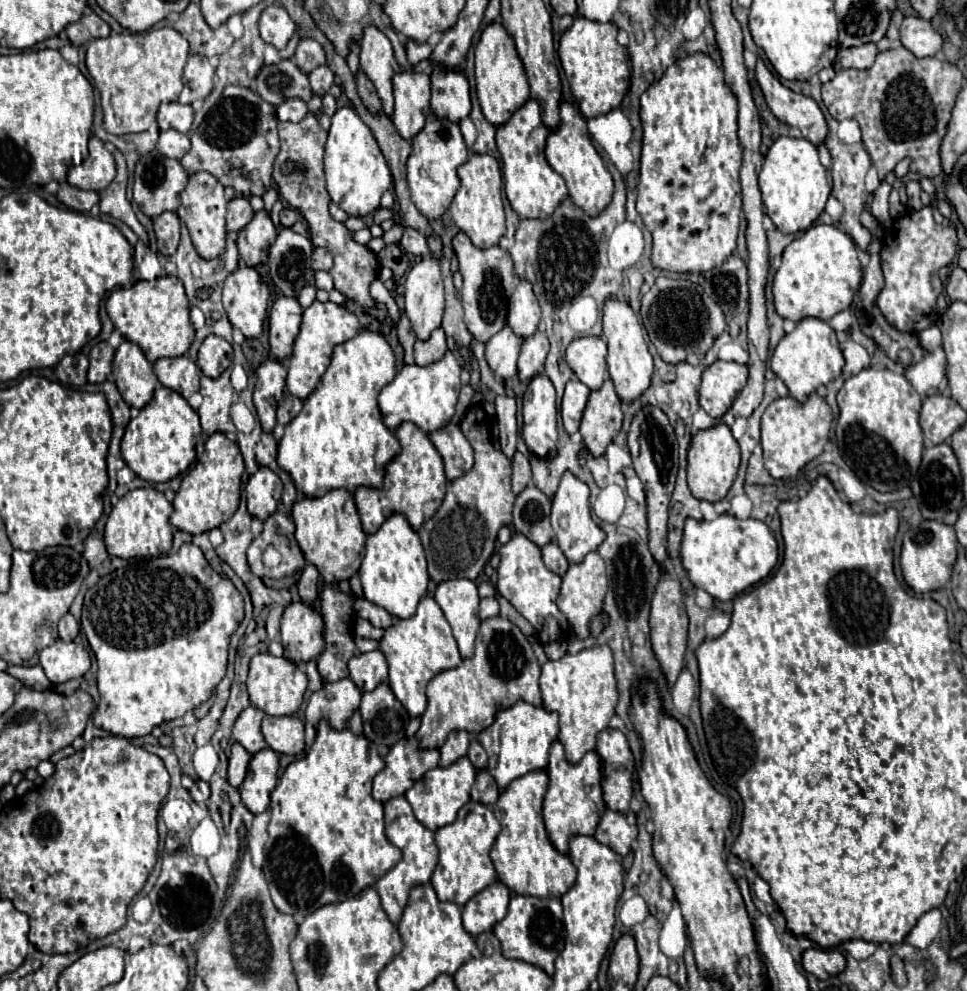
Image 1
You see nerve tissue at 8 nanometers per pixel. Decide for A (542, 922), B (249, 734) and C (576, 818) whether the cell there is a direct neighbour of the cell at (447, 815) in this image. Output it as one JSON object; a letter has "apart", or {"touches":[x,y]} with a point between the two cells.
{"A":"apart","B":"apart","C":"apart"}

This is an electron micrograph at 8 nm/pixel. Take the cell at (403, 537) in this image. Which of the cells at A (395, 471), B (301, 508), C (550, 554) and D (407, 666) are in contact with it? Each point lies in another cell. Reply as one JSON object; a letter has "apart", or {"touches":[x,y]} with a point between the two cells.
{"A":{"touches":[390,516]},"B":{"touches":[363,553]},"C":"apart","D":{"touches":[415,610]}}

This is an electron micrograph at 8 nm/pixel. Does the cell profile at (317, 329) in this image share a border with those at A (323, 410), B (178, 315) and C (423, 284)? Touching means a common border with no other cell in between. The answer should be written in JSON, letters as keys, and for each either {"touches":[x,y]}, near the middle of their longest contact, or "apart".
{"A":{"touches":[330,359]},"B":"apart","C":"apart"}

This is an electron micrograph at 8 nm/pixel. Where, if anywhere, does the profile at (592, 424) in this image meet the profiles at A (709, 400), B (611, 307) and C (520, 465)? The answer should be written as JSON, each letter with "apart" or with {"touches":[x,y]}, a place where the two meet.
{"A":"apart","B":{"touches":[615,388]},"C":"apart"}

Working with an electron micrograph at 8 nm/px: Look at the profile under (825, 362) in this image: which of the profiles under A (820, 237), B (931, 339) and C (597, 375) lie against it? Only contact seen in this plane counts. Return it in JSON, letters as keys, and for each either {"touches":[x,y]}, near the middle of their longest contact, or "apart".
{"A":{"touches":[813,317]},"B":"apart","C":"apart"}

